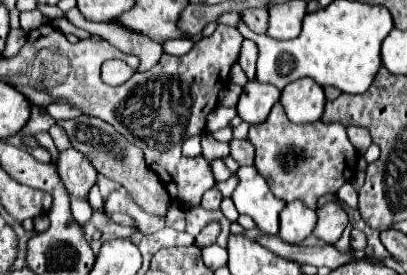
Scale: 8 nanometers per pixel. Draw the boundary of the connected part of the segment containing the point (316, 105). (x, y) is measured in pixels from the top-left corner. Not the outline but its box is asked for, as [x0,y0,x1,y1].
[280,77,326,123]

